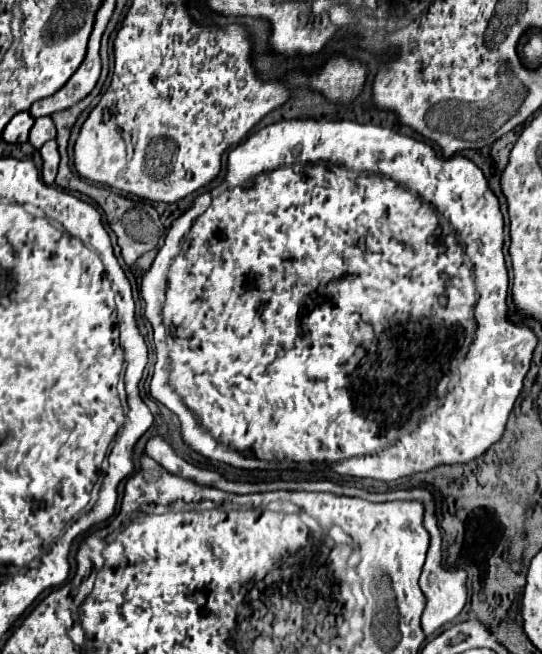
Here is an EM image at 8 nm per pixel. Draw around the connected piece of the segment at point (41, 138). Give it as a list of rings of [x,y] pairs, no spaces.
[[[51,117],[35,119],[35,125],[31,127],[31,133],[29,133],[29,143],[35,149],[41,149],[51,139],[55,139],[55,125],[53,125]]]

